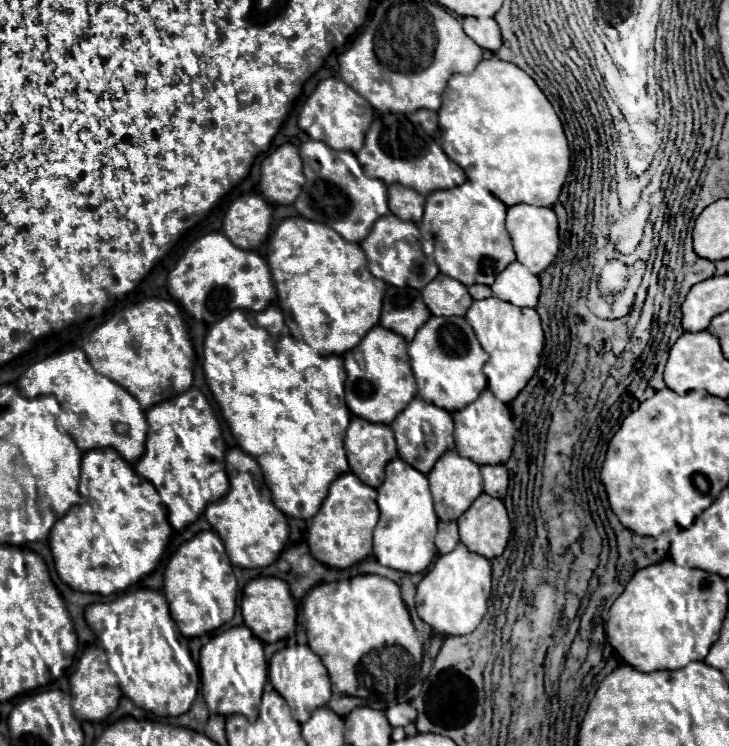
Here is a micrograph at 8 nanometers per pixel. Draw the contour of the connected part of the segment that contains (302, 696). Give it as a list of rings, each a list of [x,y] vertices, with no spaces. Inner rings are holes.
[[[291,646],[273,654],[269,662],[269,680],[273,688],[287,700],[295,720],[303,724],[315,708],[321,708],[331,698],[331,680],[321,658],[309,646]]]

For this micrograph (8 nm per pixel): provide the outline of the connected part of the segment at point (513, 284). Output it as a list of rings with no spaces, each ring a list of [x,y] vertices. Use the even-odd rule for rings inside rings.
[[[511,262],[495,280],[495,284],[491,286],[493,296],[511,302],[515,306],[527,306],[527,308],[535,308],[537,306],[537,298],[539,298],[539,278],[535,274],[531,274],[521,262]]]

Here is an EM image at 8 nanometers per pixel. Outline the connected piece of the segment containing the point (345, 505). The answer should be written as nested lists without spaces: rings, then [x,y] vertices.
[[[353,472],[341,474],[329,488],[319,512],[309,522],[307,544],[319,562],[331,568],[349,568],[359,564],[373,552],[373,528],[379,520],[377,490],[363,484]]]

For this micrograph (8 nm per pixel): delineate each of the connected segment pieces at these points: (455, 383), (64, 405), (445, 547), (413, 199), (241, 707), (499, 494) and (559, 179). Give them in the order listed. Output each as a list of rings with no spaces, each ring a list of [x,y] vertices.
[[[431,316],[417,330],[417,336],[409,342],[407,356],[417,380],[419,396],[425,402],[445,408],[447,412],[465,408],[487,388],[487,376],[483,374],[483,366],[489,356],[477,342],[473,328],[467,324],[465,318]]]
[[[75,348],[57,356],[49,356],[31,368],[17,380],[17,388],[23,396],[35,398],[41,394],[53,394],[59,400],[61,416],[59,424],[63,432],[69,432],[81,450],[115,448],[129,464],[135,464],[145,452],[147,420],[145,412],[125,388],[117,382],[97,374],[85,352]]]
[[[439,522],[439,532],[435,536],[435,546],[441,554],[451,552],[459,542],[459,532],[457,532],[457,522]]]
[[[401,184],[389,186],[389,210],[397,218],[419,224],[423,216],[423,206],[425,206],[425,196],[413,192],[413,188],[405,188]]]
[[[235,626],[229,630],[223,630],[215,634],[203,648],[199,658],[199,670],[201,670],[201,684],[203,684],[203,696],[213,714],[243,714],[247,720],[257,718],[257,708],[261,704],[263,686],[267,682],[267,660],[263,656],[263,642],[257,640],[257,636],[247,626]]]
[[[503,464],[497,466],[481,466],[483,476],[483,492],[495,498],[505,498],[507,494],[507,468]]]
[[[493,56],[489,60],[481,60],[471,74],[453,74],[443,92],[438,125],[438,134],[441,136],[436,136],[436,139],[442,143],[440,145],[445,148],[445,154],[465,168],[465,174],[471,182],[481,184],[507,206],[553,206],[557,202],[569,172],[569,144],[563,124],[533,78],[515,64]]]

